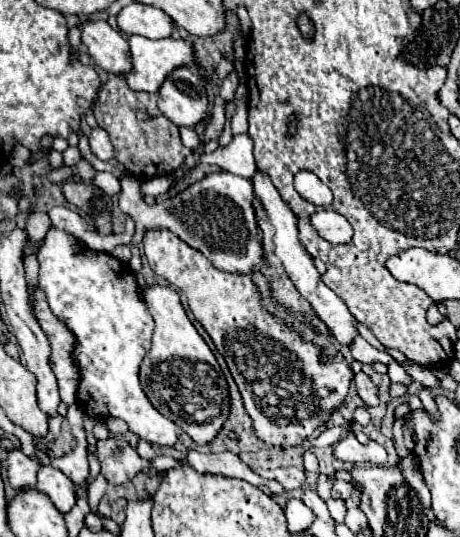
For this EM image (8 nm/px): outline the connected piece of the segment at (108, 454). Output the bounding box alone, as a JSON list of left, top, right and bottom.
[97,435,181,483]

